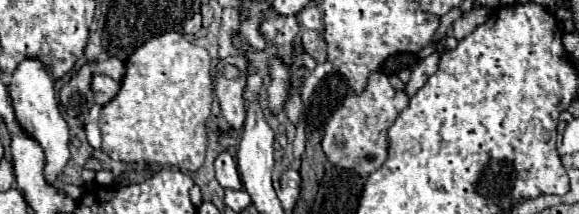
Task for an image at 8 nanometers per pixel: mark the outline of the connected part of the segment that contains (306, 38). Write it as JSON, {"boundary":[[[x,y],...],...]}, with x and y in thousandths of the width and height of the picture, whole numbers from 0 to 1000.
{"boundary":[[[520,136],[520,201],[523,229],[547,285],[547,294],[561,294],[565,285],[565,210],[558,182],[558,145],[551,136]]]}

